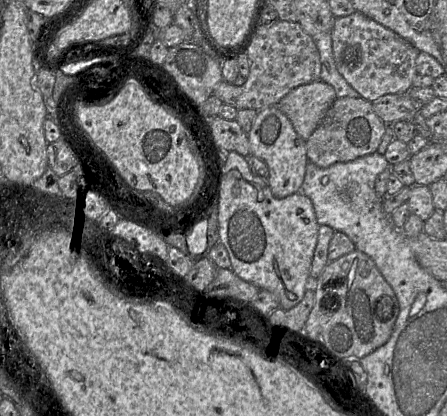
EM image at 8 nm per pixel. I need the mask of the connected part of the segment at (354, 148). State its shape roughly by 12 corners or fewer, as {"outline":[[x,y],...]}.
{"outline":[[337,98],[306,140],[320,168],[377,152],[372,102]]}

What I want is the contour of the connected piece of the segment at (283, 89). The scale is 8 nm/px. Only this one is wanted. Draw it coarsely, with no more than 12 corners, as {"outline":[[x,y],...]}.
{"outline":[[298,22],[261,25],[241,86],[220,82],[224,104],[263,110],[320,81],[314,38]]}

